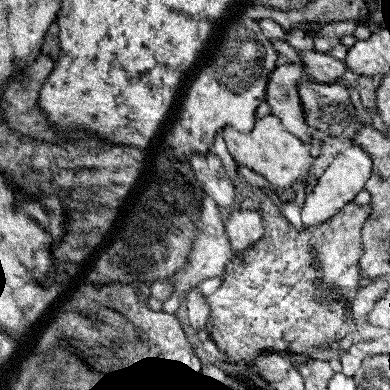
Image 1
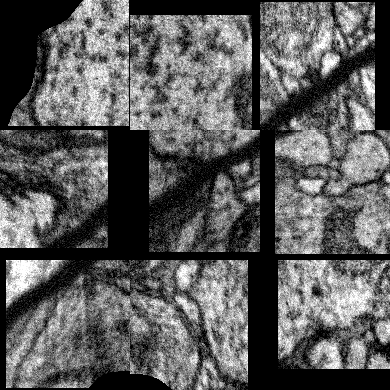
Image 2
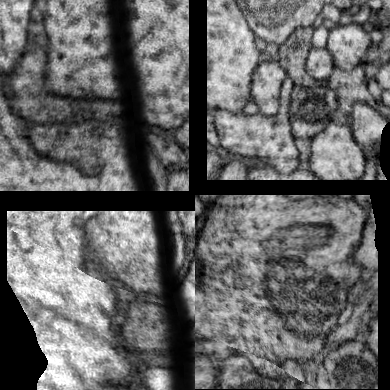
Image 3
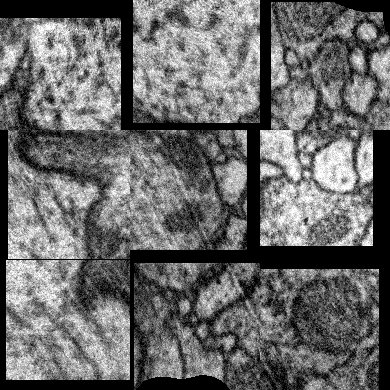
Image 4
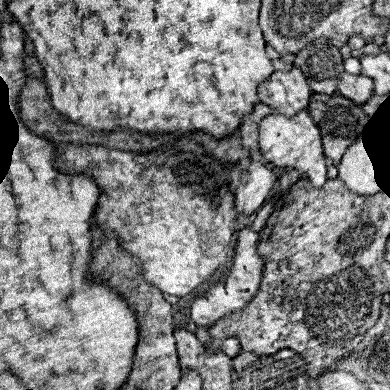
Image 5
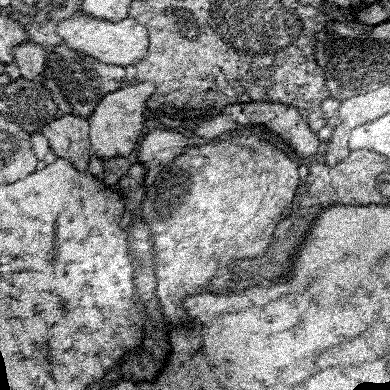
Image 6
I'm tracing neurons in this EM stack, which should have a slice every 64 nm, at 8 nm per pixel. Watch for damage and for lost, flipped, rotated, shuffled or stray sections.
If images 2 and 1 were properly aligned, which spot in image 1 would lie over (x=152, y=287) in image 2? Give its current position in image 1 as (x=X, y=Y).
(x=167, y=300)

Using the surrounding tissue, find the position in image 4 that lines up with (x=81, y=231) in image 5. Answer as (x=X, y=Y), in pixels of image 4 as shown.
(x=84, y=227)

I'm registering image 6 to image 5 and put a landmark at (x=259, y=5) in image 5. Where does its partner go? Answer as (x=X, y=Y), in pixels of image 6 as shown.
(x=0, y=189)

